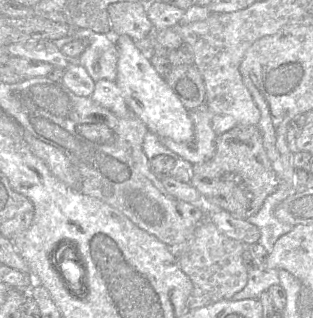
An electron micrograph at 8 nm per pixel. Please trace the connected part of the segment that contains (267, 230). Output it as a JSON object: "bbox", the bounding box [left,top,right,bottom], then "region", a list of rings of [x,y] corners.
{"bbox":[247,187,294,253],"region":[[[280,187],[270,194],[264,201],[261,209],[247,220],[260,230],[258,243],[261,244],[268,253],[273,250],[276,241],[286,233],[290,232],[294,226],[278,220],[274,214],[275,208],[292,192],[293,187]]]}

